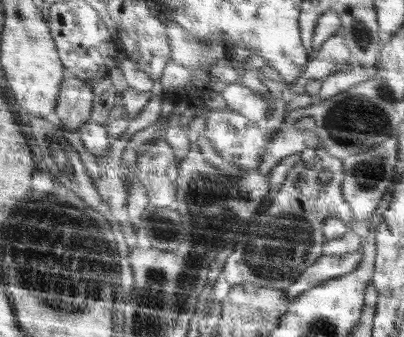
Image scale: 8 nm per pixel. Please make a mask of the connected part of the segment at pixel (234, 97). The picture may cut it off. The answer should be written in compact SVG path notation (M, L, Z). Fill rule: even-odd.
M240 80L228 84L221 94L230 109L242 113L242 116L248 117L251 121L260 122L271 115L268 100L242 85Z

